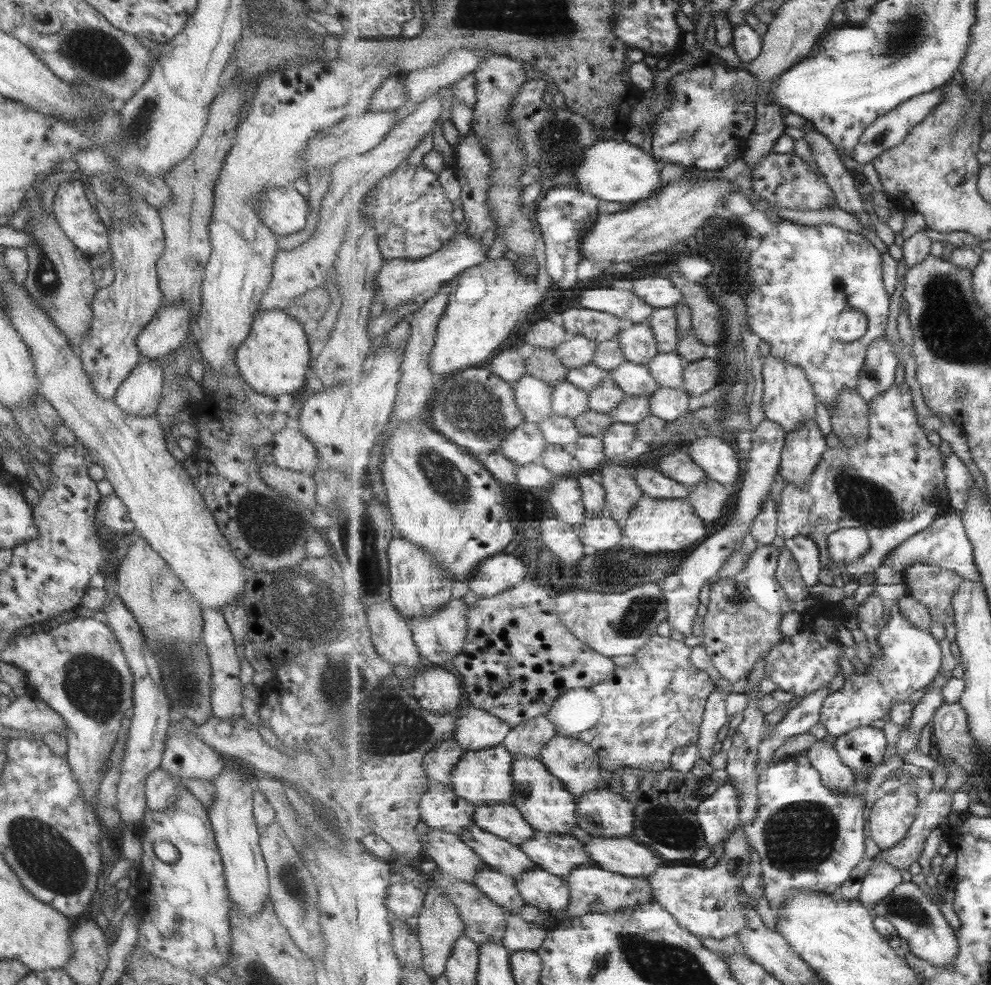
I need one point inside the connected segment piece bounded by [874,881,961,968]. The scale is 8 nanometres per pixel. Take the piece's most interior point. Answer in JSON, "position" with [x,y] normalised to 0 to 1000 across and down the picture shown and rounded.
{"position":[927,934]}

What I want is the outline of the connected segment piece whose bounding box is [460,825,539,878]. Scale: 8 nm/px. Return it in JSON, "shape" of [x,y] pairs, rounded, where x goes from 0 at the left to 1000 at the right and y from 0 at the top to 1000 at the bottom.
{"shape":[[[481,838],[464,847],[466,853],[476,859],[494,881],[513,889],[526,891],[544,878],[534,871],[526,859],[515,856],[502,847],[496,847]]]}

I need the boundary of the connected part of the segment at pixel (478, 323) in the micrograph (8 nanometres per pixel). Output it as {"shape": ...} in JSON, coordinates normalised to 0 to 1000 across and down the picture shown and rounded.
{"shape":[[[509,260],[473,272],[453,290],[455,307],[444,327],[434,370],[438,381],[444,381],[446,385],[456,379],[491,372],[504,357],[505,351],[515,343],[517,335],[521,335],[523,326],[544,315],[553,297],[548,299],[541,280],[530,280]]]}

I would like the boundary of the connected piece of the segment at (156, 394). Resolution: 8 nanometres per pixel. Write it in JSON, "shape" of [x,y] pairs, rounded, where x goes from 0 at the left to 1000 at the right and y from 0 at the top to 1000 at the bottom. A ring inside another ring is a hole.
{"shape":[[[144,364],[119,393],[113,405],[122,418],[129,422],[154,422],[165,391],[163,366]]]}

